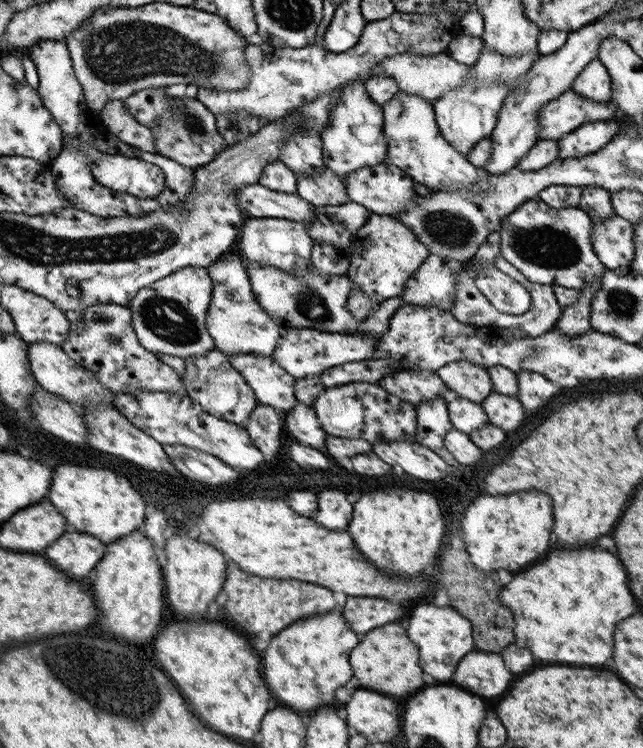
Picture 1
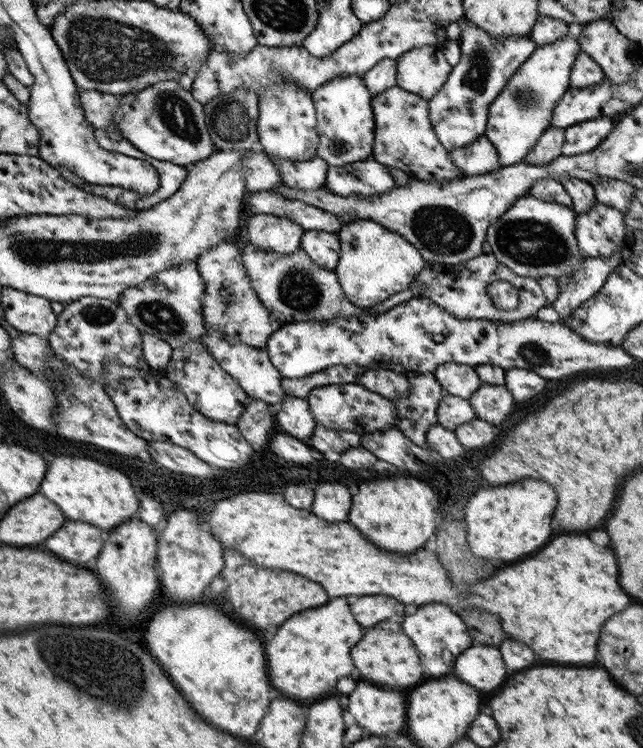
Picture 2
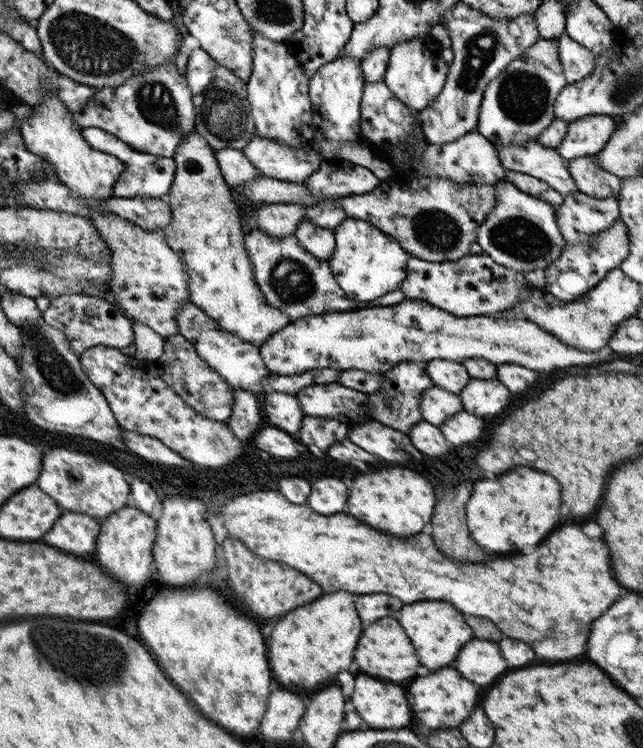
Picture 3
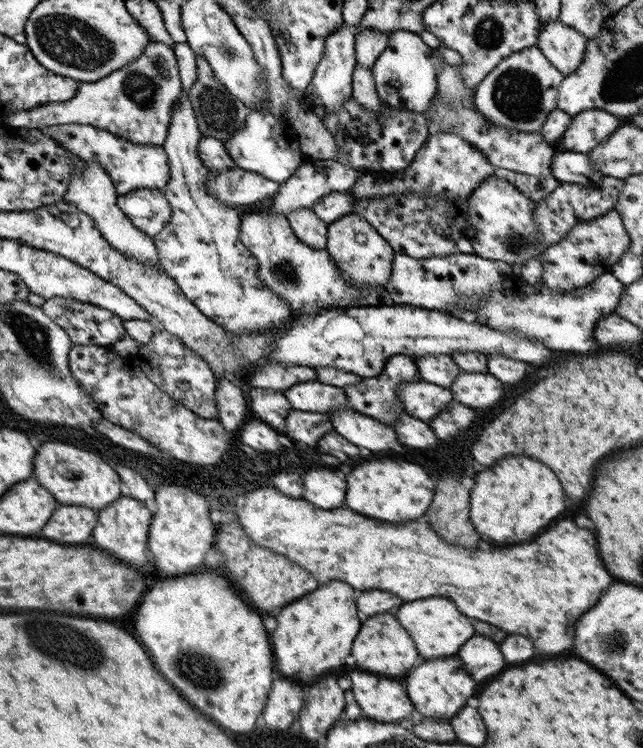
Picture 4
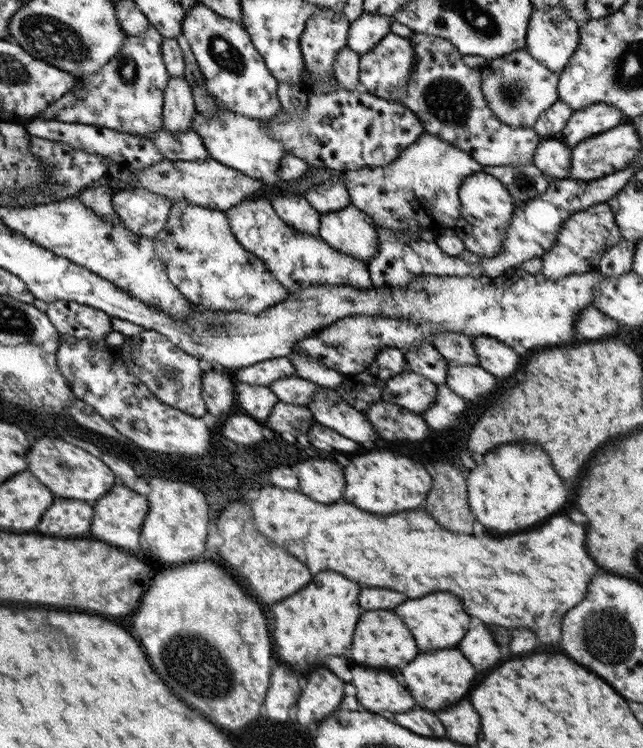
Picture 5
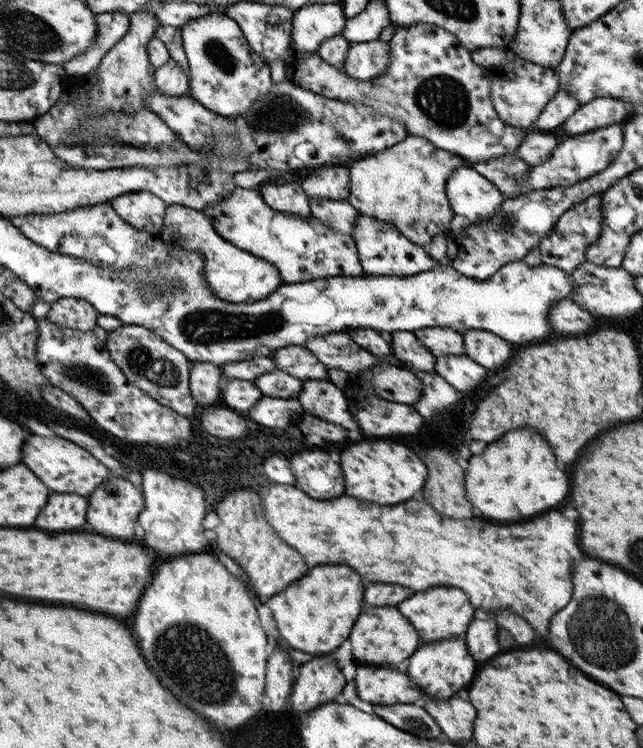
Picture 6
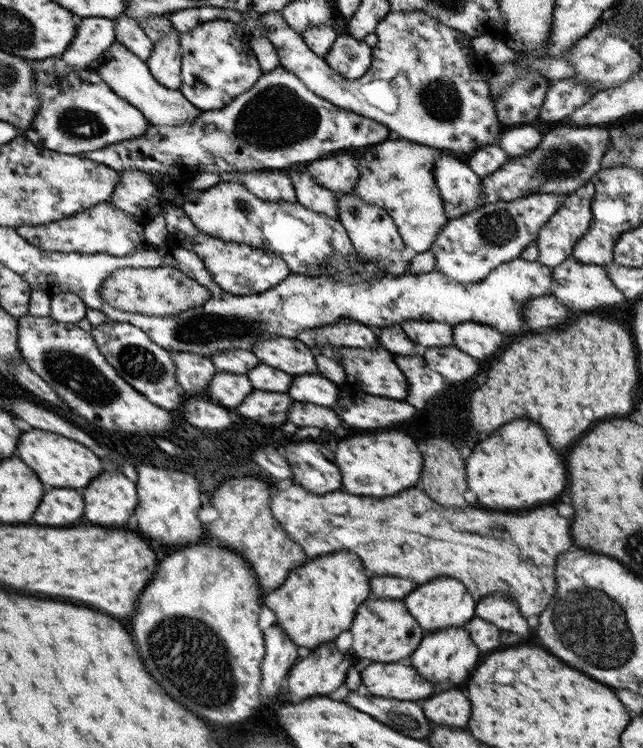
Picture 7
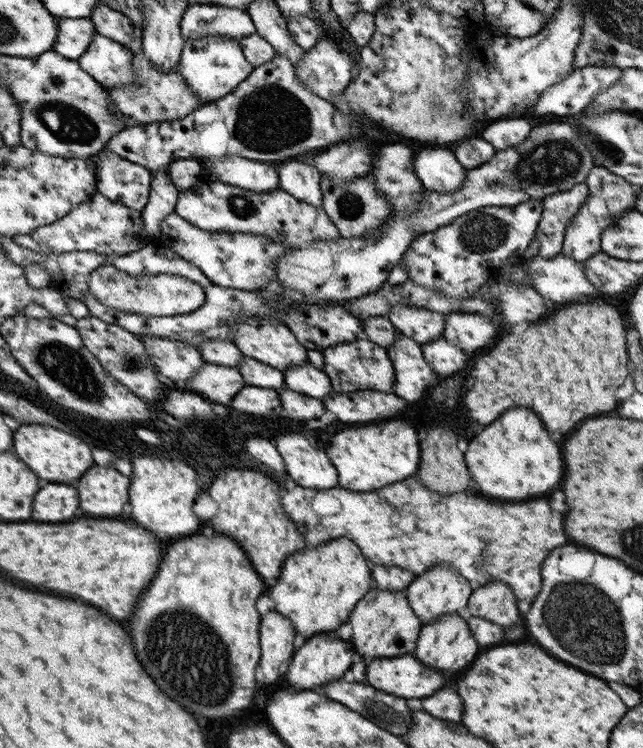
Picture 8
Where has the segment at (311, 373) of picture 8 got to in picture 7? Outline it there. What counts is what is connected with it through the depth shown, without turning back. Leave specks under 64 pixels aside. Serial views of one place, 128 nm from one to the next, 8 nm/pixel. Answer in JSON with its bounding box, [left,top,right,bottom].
[287,373,342,408]

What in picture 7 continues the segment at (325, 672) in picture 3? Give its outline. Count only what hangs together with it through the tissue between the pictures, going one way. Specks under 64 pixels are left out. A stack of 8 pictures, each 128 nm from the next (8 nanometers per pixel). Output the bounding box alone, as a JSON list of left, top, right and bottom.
[263,552,369,649]

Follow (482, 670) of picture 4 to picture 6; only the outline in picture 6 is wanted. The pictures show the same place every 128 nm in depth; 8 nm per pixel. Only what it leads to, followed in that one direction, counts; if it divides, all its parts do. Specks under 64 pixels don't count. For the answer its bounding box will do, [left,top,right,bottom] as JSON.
[463,620,499,662]

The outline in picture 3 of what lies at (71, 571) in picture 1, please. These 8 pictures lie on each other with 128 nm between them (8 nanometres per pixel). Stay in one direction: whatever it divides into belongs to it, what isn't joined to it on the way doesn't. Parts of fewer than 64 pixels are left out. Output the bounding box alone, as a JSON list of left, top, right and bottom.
[43,512,99,556]

